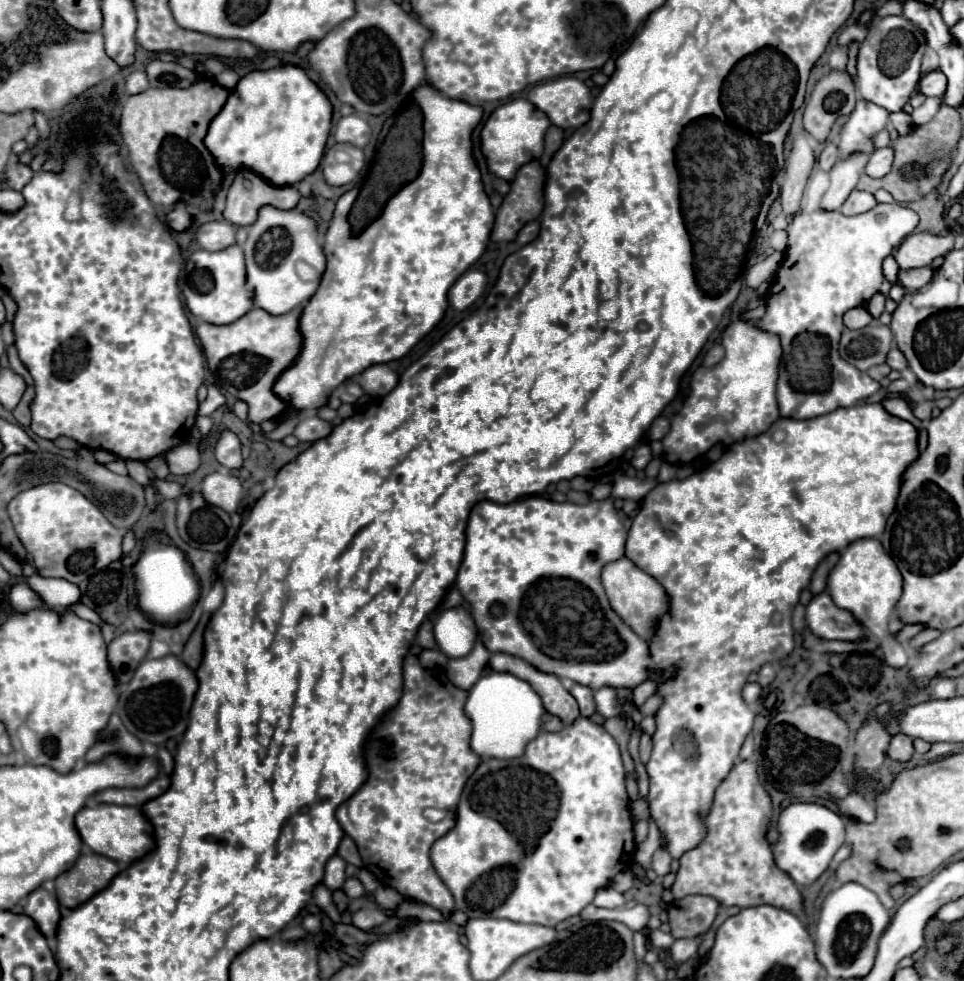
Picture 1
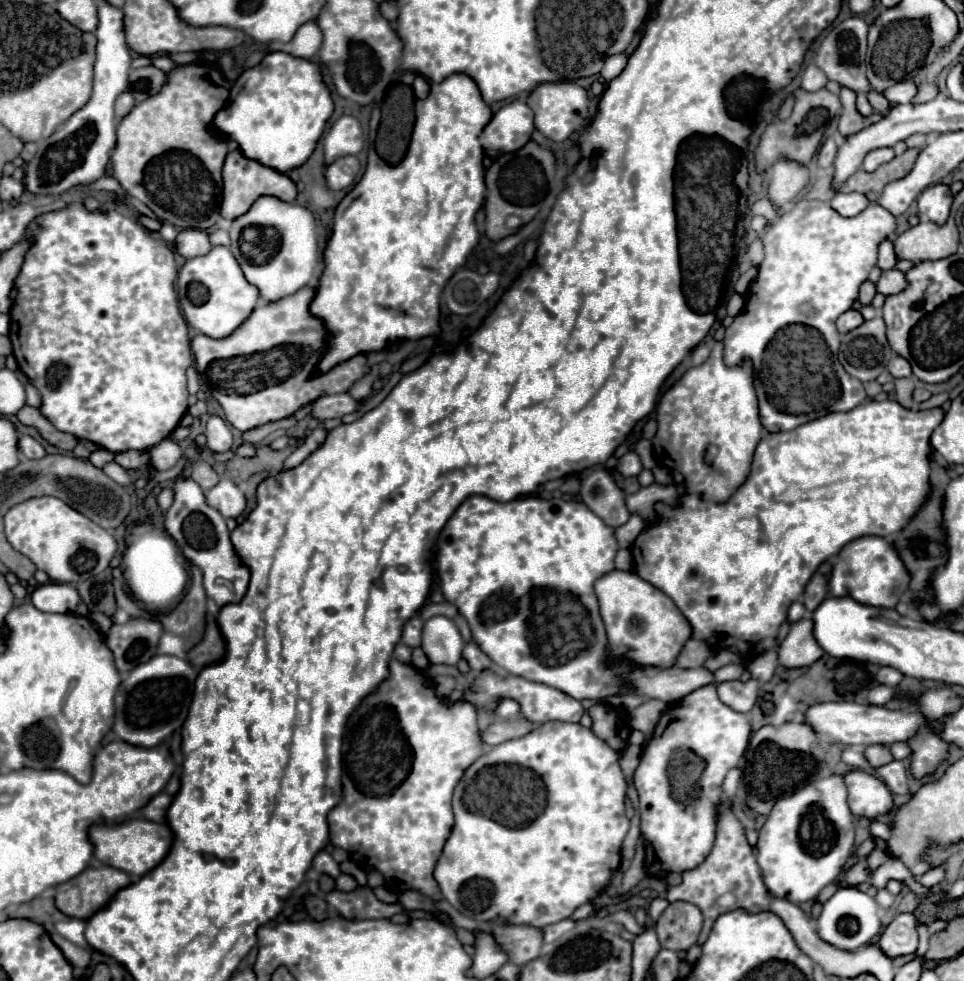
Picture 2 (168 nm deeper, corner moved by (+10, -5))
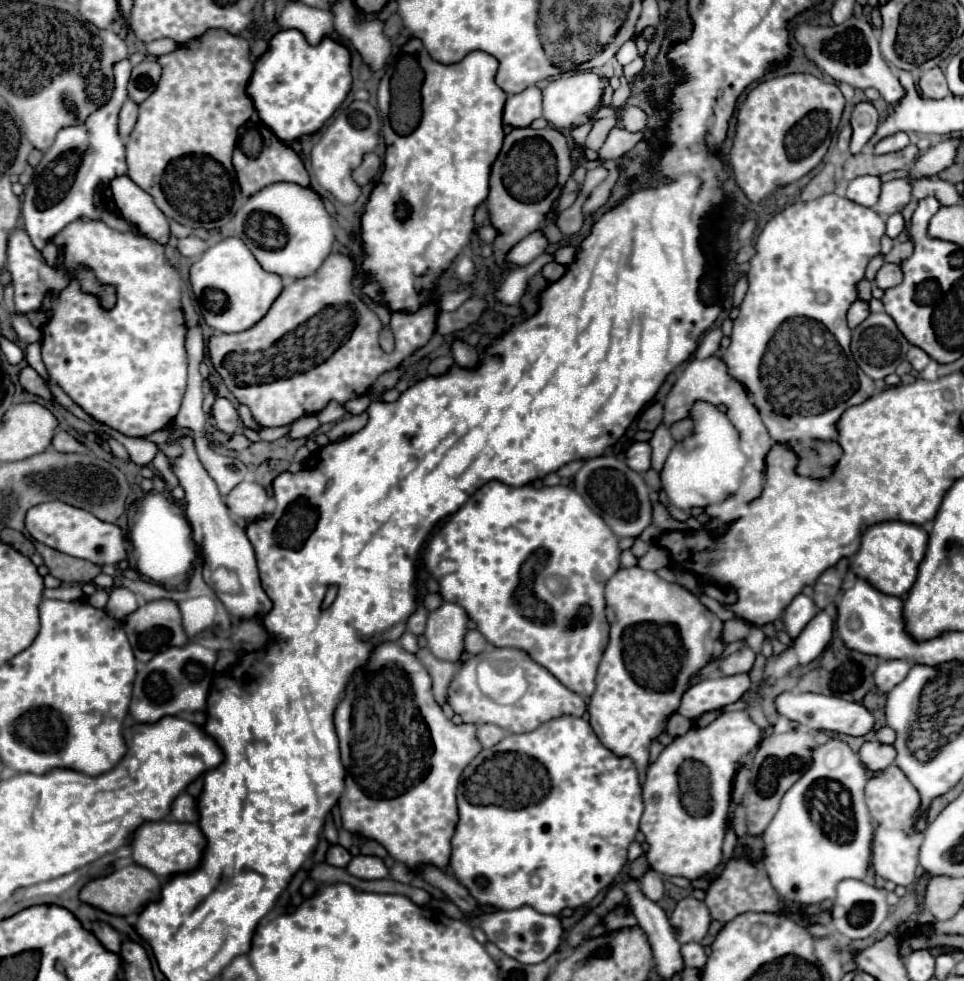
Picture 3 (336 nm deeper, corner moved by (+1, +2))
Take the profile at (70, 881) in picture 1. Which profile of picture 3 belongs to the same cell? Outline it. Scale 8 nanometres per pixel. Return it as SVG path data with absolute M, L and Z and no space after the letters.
M134 863L134 865L122 867L114 873L110 873L108 877L90 881L82 889L80 899L94 905L94 907L100 907L108 913L114 913L114 915L138 915L148 903L160 899L160 889L162 889L162 881L150 869Z

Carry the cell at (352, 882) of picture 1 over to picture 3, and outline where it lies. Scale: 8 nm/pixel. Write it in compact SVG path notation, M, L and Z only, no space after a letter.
M356 855L356 857L352 857L346 871L350 875L358 877L358 879L364 879L364 881L384 879L390 873L388 867L384 865L384 861L380 857L372 857L372 855Z

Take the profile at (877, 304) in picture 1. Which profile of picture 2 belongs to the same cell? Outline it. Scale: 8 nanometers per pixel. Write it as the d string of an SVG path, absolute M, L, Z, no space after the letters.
M867 280L867 282L863 282L863 286L861 286L861 290L859 290L859 302L861 302L863 306L869 306L875 294L877 294L877 288Z

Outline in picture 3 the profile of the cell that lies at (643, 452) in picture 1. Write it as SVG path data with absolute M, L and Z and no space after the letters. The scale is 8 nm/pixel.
M632 443L626 449L626 463L636 471L650 469L650 445L648 443Z

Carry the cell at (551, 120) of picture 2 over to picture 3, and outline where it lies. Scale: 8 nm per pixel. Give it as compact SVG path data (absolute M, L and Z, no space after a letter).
M578 69L561 73L553 79L543 80L537 85L543 93L544 119L558 129L572 129L582 121L586 121L592 115L592 111L600 105L600 99L604 93L602 79L596 73L592 71L584 73Z

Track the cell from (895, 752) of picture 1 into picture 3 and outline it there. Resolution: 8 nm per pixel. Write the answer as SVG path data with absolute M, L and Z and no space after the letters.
M868 741L860 747L858 757L866 765L866 769L876 773L876 771L882 771L882 769L886 769L888 765L894 763L896 749L892 745L882 745L878 741Z

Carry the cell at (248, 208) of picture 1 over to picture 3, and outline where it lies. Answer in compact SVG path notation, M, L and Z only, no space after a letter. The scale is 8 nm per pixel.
M258 125L258 133L260 133L260 139L262 139L262 145L260 145L260 151L258 153L246 153L242 147L236 147L234 151L234 169L236 169L236 177L238 177L238 183L240 183L240 189L246 197L258 193L262 187L266 185L272 185L272 183L280 183L280 181L288 181L288 183L298 183L302 187L310 187L310 177L308 177L308 171L304 169L304 163L302 159L296 155L296 151L280 141L270 129Z

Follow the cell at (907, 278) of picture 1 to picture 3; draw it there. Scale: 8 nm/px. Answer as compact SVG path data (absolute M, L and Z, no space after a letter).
M884 263L874 277L874 283L880 289L896 287L900 281L902 281L902 269L900 269L900 265L894 265L894 263Z

